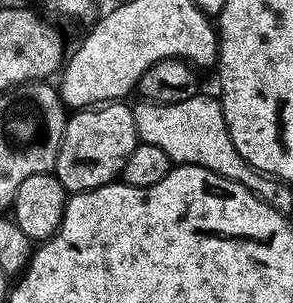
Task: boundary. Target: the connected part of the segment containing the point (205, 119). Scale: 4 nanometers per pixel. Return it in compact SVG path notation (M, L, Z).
M197 95L173 105L140 103L132 109L132 115L137 138L164 154L173 166L199 169L208 175L217 173L220 177L228 177L245 168L242 155L238 155L230 139L219 100L212 98L211 101L208 97Z

